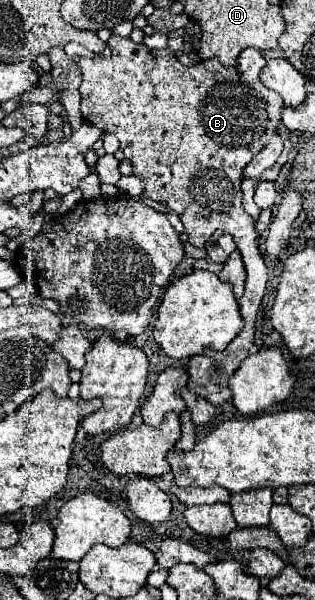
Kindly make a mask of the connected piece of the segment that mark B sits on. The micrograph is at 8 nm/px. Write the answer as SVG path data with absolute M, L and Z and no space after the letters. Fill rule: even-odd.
M112 35L108 39L108 47L112 51L110 57L76 57L78 67L82 69L82 85L80 85L80 111L84 121L96 125L100 131L118 137L120 149L124 151L126 159L134 167L134 175L144 183L144 199L154 199L174 211L186 233L188 241L196 247L204 247L212 231L220 229L234 237L238 251L246 265L246 289L240 303L240 313L244 317L244 329L240 335L224 351L210 351L206 349L200 355L190 357L186 371L188 371L188 389L212 405L222 405L232 399L228 381L240 367L240 363L250 355L250 347L254 345L254 321L260 307L260 301L266 291L268 269L258 251L258 233L254 227L252 217L242 209L242 171L252 161L252 157L278 133L280 129L280 113L284 109L284 101L278 93L266 89L260 83L260 69L266 65L266 59L256 49L244 49L238 55L234 67L220 65L218 59L198 61L190 69L184 67L176 57L172 59L154 59L142 43L134 43L132 39Z

